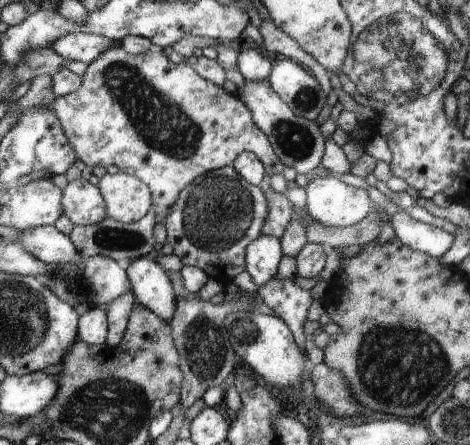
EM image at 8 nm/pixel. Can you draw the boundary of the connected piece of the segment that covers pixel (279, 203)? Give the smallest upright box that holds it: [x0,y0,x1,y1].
[264,187,293,240]

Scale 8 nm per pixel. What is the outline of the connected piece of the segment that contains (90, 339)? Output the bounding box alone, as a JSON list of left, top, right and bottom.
[77,308,109,346]

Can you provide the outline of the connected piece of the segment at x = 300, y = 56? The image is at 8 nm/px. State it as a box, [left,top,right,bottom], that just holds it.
[260,19,331,92]

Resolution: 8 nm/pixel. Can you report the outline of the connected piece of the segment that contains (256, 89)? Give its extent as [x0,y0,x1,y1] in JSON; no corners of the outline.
[236,80,325,175]

